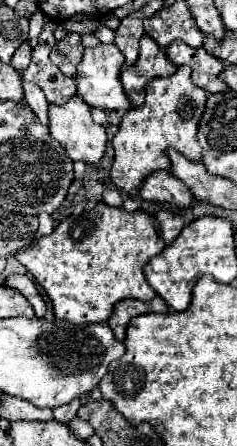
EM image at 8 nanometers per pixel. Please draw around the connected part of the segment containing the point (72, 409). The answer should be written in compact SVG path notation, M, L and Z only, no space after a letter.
M75 400L75 402L69 402L67 406L59 406L59 408L55 408L55 410L53 410L55 420L59 420L59 422L63 422L63 424L69 424L69 422L77 416L79 406L81 406L81 402Z

